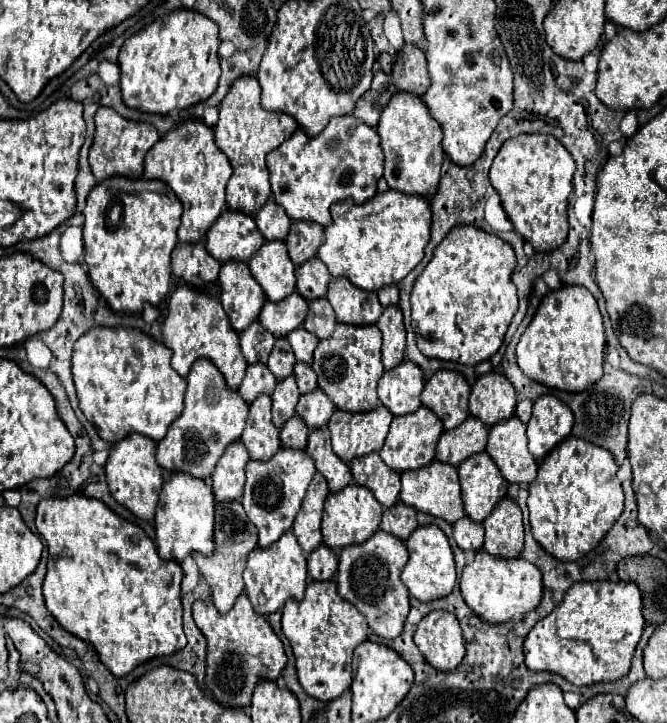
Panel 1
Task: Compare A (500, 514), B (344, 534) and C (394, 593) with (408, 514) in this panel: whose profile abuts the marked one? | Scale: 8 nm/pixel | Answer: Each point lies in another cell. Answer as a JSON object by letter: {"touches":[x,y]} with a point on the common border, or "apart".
{"A":"apart","B":{"touches":[380,518]},"C":{"touches":[392,534]}}

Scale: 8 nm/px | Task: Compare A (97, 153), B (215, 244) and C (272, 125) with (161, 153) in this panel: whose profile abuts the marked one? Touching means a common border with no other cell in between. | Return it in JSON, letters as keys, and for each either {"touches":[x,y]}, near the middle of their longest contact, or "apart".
{"A":{"touches":[145,155]},"B":{"touches":[213,223]},"C":{"touches":[229,164]}}

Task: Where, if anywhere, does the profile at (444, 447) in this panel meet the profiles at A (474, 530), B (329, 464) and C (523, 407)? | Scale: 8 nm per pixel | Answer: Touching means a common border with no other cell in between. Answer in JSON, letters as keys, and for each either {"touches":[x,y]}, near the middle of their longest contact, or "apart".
{"A":"apart","B":"apart","C":"apart"}

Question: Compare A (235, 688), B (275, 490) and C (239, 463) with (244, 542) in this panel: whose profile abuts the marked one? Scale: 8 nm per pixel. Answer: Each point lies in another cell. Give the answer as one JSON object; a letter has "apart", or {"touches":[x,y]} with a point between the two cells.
{"A":{"touches":[229,609]},"B":{"touches":[250,521]},"C":{"touches":[228,501]}}

